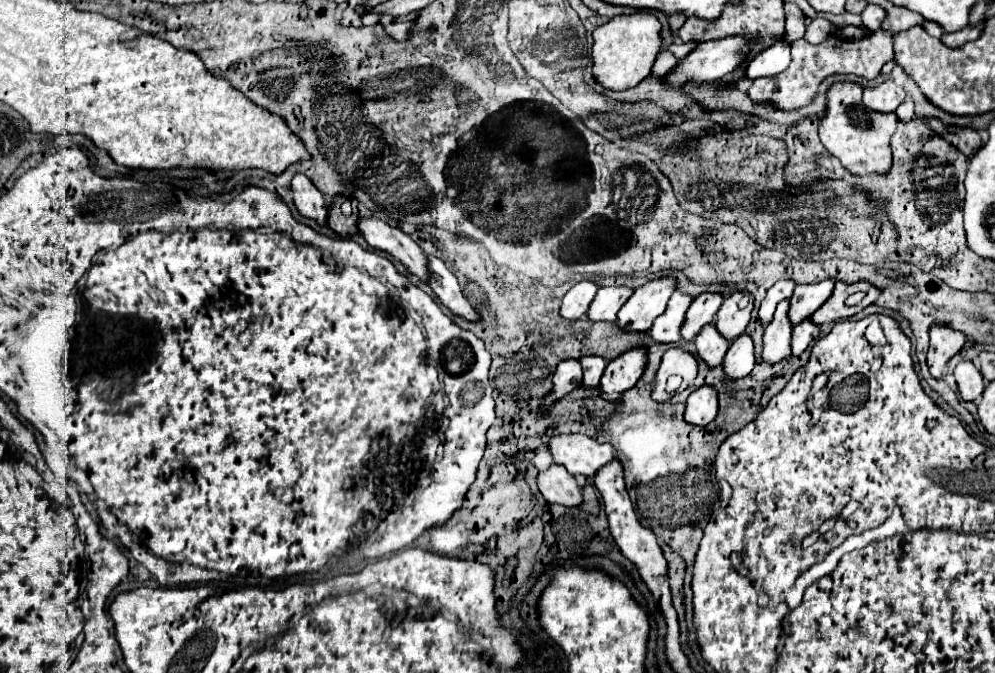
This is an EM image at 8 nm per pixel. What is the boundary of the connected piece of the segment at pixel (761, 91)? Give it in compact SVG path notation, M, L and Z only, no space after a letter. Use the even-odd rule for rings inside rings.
M880 27L874 35L860 39L860 41L848 41L844 37L840 39L840 37L832 35L826 41L812 45L806 39L798 39L792 43L792 61L790 61L788 69L778 73L778 75L772 75L772 77L754 79L752 87L748 89L748 95L752 97L754 103L770 101L782 109L796 109L796 107L802 107L814 99L818 83L828 75L854 73L854 75L860 75L866 79L874 79L880 73L882 65L892 59L894 37L896 37L896 33Z

